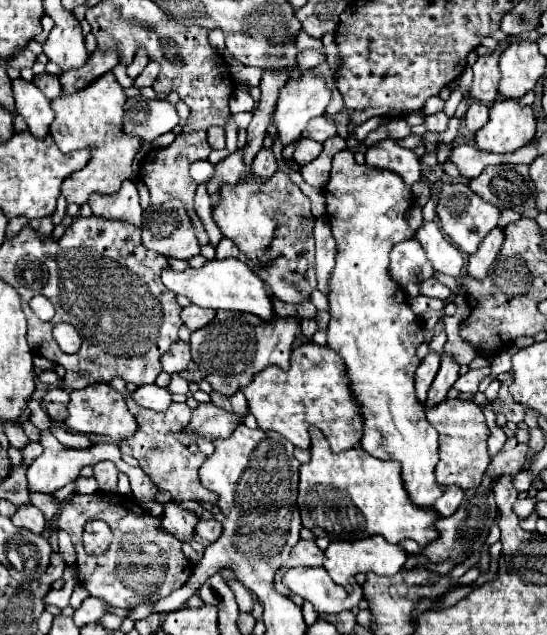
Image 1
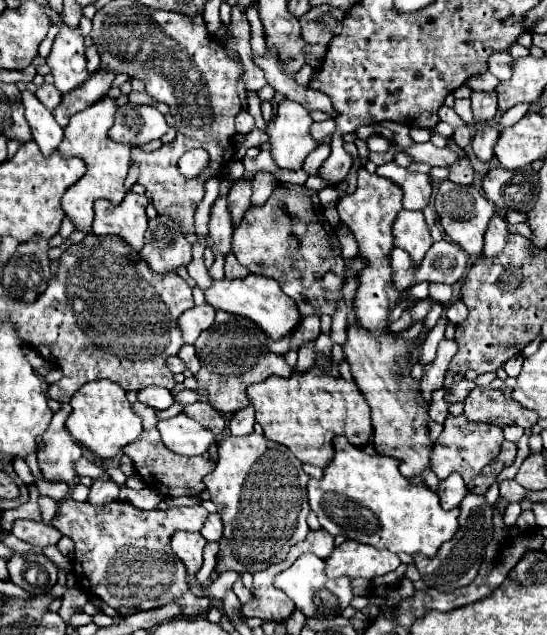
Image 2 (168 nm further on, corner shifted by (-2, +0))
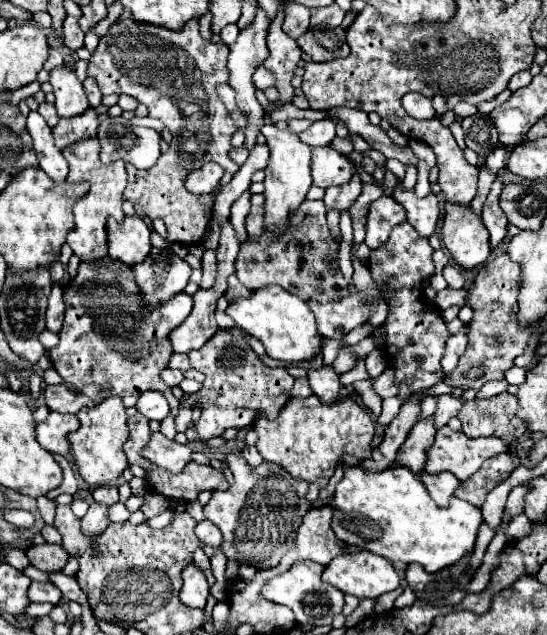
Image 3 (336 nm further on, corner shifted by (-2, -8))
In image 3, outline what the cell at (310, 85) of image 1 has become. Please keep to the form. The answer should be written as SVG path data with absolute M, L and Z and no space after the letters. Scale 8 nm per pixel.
M269 125L261 131L267 137L269 147L269 165L265 167L265 229L271 229L275 233L281 233L287 225L287 215L291 209L295 209L307 195L311 187L311 147L307 147L299 135L291 133L289 129L281 131L281 137L269 137Z

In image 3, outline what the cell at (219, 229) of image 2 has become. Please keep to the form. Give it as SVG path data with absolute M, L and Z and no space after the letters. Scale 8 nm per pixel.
M205 251L201 261L203 261L203 279L201 279L201 287L207 289L215 283L217 277L217 259L215 259L215 251Z

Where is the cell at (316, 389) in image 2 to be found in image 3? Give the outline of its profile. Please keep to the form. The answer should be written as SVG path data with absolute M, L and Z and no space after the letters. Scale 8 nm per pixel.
M309 395L305 399L291 397L277 419L267 419L265 415L257 415L253 429L257 431L257 449L265 461L277 463L285 467L295 479L303 479L307 483L315 483L319 489L327 485L333 477L337 463L345 453L355 455L357 459L371 457L371 441L373 441L373 419L367 409L363 409L351 397L343 397L343 401L323 405L317 395Z

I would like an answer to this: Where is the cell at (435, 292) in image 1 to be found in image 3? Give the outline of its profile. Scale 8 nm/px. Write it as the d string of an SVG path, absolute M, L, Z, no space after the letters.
M447 287L447 289L443 289L443 291L437 293L435 305L437 305L439 309L447 309L447 307L451 307L451 305L463 307L463 305L465 305L465 297L467 297L467 291L465 291L465 289L455 291L455 289L449 289L449 287Z

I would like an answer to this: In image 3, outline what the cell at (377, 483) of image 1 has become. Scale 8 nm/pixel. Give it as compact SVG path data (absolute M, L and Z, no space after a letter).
M343 465L343 479L337 483L335 495L331 499L333 507L333 533L337 539L367 549L375 555L381 555L389 561L403 561L403 563L421 563L425 571L435 573L451 563L459 561L465 551L471 551L475 545L477 529L483 521L481 511L461 499L451 499L451 507L439 507L427 493L423 481L407 467L393 467L381 473L373 473L363 469L361 465Z

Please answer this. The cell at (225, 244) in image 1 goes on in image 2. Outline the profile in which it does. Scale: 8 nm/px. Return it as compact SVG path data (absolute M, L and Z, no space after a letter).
M229 253L229 255L225 257L225 277L227 277L227 279L243 279L243 277L247 277L247 275L249 275L247 267L239 265L239 261L235 259L235 255Z

